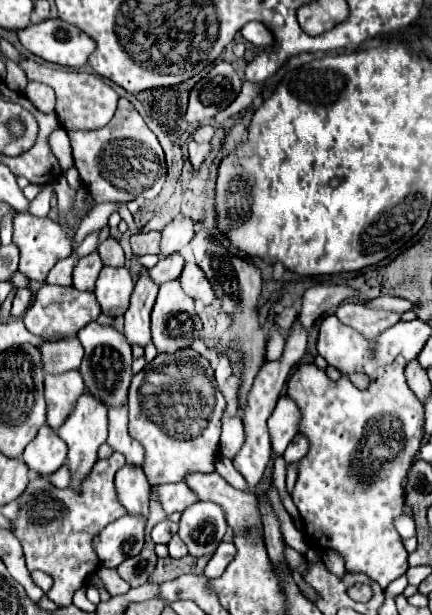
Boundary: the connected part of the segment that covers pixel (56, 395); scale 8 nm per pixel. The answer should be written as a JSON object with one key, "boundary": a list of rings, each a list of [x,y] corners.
{"boundary":[[[70,370],[64,374],[46,374],[46,404],[48,404],[48,424],[52,428],[60,428],[64,424],[68,410],[72,410],[78,396],[86,390],[84,380],[78,370]]]}

